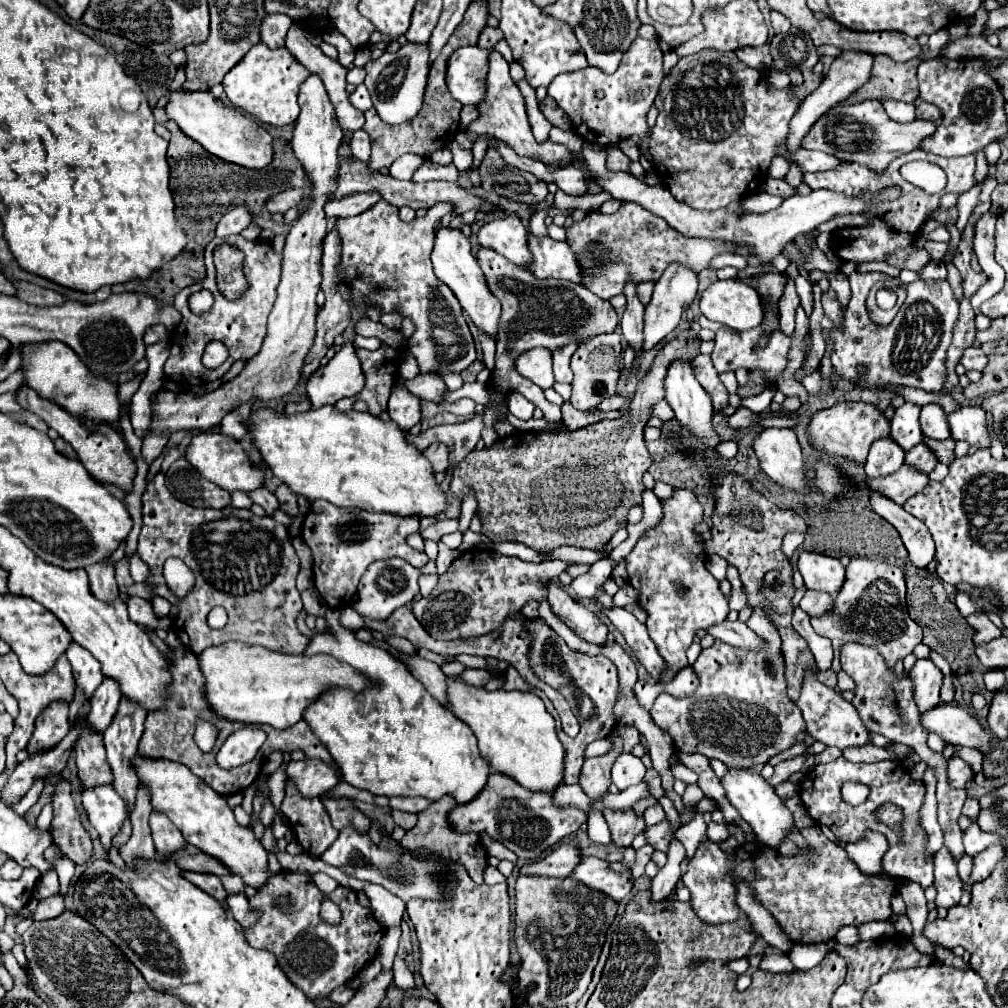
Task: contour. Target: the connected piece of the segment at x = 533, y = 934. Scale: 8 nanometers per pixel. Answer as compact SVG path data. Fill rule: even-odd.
M518 876L516 880L516 930L514 940L522 958L518 972L518 988L526 994L530 1006L568 1006L582 998L586 992L592 970L602 952L602 944L610 924L616 918L618 902L614 902L604 892L592 890L582 882L572 878L536 878L536 876Z

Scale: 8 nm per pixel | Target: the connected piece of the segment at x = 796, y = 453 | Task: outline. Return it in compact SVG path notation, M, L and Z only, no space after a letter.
M764 430L752 442L760 470L776 484L796 490L798 494L812 494L810 480L804 474L802 452L794 430Z

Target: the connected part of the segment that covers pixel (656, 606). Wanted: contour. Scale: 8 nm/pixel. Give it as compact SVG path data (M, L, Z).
M676 490L674 498L662 502L662 508L664 520L660 526L644 532L626 560L630 584L640 590L638 604L648 612L648 634L666 660L660 682L668 684L688 666L686 650L692 644L696 630L724 622L730 606L728 598L718 588L718 580L706 570L704 544L696 540L696 532L692 530L702 522L702 506L696 496L690 490Z

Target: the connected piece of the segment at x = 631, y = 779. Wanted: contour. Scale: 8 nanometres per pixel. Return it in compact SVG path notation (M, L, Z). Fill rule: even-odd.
M622 752L616 758L614 766L612 766L612 782L620 790L624 790L624 788L628 788L632 784L642 782L644 780L644 772L646 772L646 768L644 768L644 764L642 764L640 758L636 758L634 754Z

